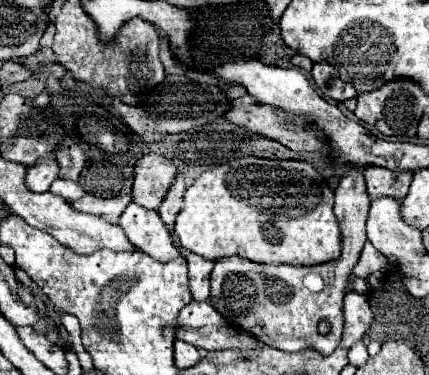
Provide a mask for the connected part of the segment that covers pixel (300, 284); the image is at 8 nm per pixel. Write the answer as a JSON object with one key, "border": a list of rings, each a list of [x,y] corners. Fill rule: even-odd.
{"border":[[[350,167],[342,177],[340,183],[334,191],[336,199],[334,199],[334,213],[342,225],[342,255],[336,261],[330,263],[320,263],[320,265],[310,265],[310,267],[294,267],[294,265],[266,265],[266,263],[250,263],[248,259],[242,257],[226,257],[216,261],[212,275],[210,275],[210,283],[212,283],[212,293],[210,293],[210,303],[226,317],[228,323],[236,323],[240,325],[244,331],[256,335],[258,339],[262,339],[262,343],[276,347],[280,351],[302,351],[306,347],[312,347],[316,351],[320,351],[322,355],[328,355],[336,349],[336,345],[340,343],[342,337],[342,299],[348,291],[348,277],[352,267],[356,265],[360,251],[366,243],[366,215],[370,209],[370,197],[366,195],[366,185],[364,185],[364,175],[362,169],[358,167]],[[312,279],[320,279],[320,285],[312,283]],[[320,321],[328,321],[330,323],[330,333],[328,335],[318,335],[318,323]]]}

